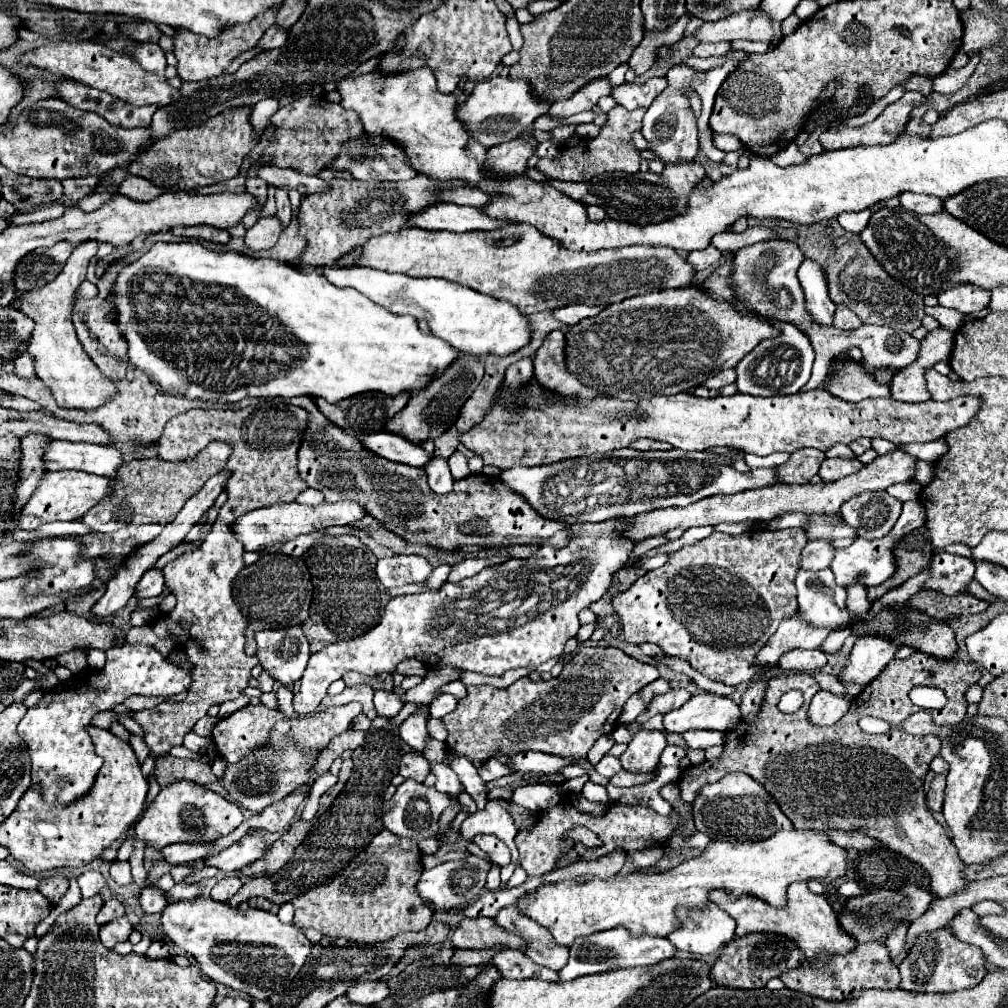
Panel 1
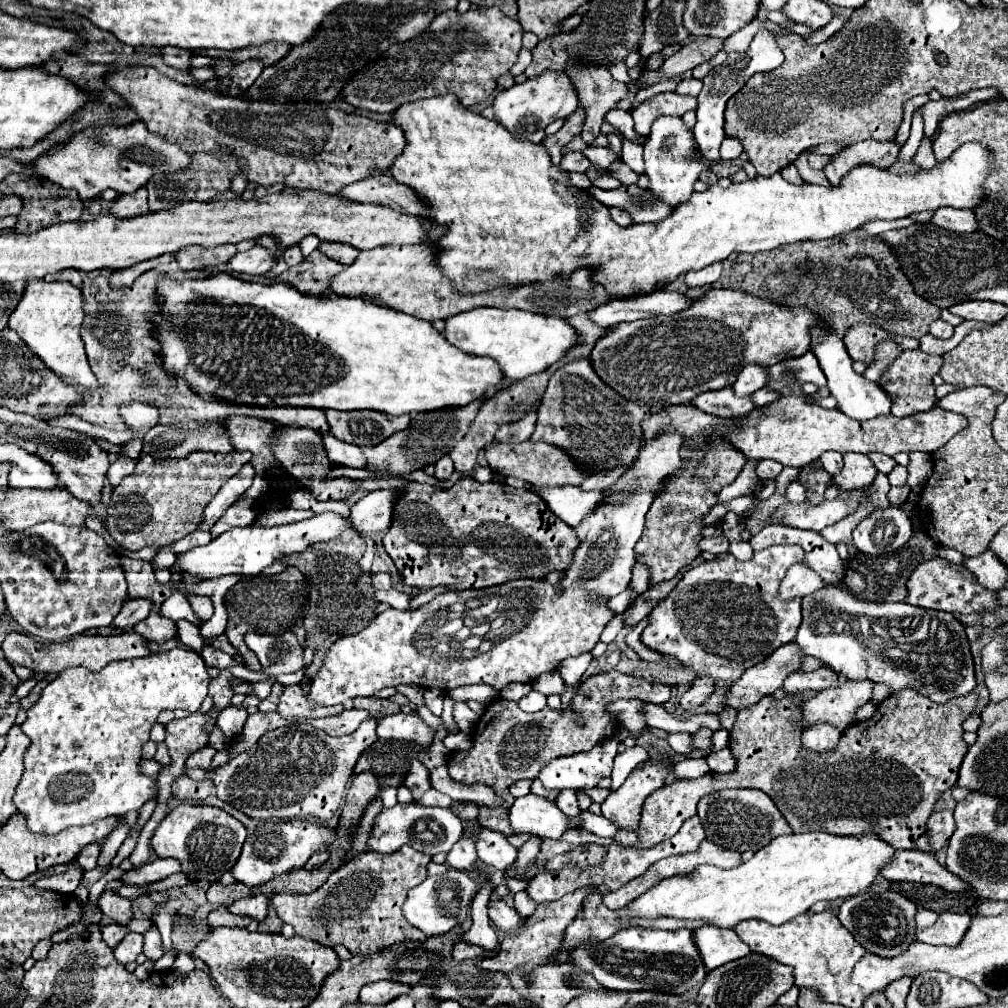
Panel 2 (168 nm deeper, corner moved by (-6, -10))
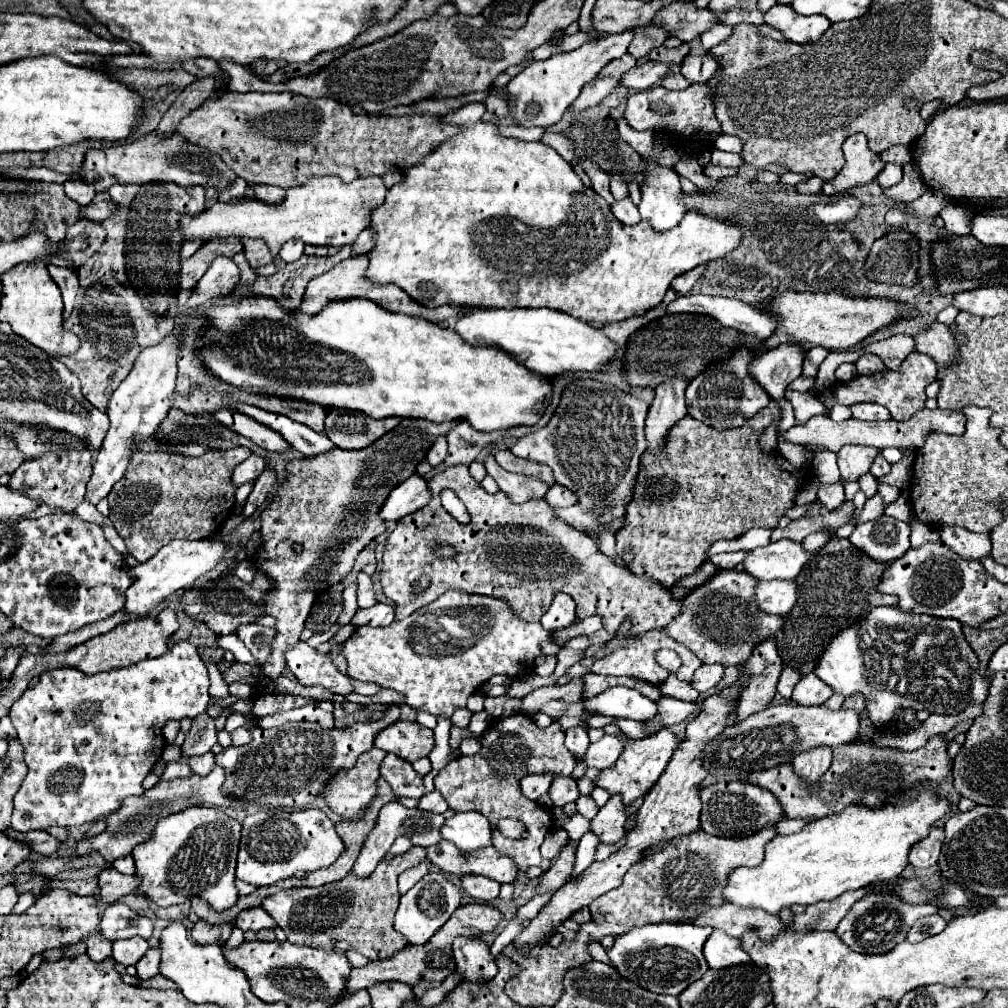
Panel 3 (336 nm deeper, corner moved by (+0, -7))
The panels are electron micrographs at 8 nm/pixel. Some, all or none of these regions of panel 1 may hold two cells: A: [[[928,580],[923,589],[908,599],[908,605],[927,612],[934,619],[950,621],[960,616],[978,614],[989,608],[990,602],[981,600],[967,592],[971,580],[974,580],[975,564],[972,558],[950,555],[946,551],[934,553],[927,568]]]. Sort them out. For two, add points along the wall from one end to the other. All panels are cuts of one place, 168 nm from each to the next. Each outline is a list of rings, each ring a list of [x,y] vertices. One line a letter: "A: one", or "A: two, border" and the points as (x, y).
A: two, border (923, 588), (933, 589), (944, 595), (957, 595), (960, 592), (966, 592)

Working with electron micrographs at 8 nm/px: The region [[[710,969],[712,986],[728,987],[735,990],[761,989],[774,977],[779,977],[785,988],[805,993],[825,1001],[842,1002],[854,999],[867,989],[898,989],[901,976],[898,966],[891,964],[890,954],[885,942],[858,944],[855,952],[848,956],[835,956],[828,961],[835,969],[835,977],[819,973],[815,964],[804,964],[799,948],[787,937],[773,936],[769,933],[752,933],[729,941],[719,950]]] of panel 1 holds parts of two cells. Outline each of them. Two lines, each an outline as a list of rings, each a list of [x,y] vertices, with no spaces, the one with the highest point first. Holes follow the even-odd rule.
[[[752,933],[729,941],[719,950],[710,969],[712,986],[728,987],[735,990],[761,989],[774,977],[782,977],[783,973],[796,969],[804,964],[804,957],[799,948],[787,937],[773,936],[769,933]]]
[[[885,942],[858,944],[855,952],[851,952],[848,956],[835,956],[828,961],[828,965],[835,969],[835,977],[827,977],[827,973],[819,973],[819,969],[815,969],[817,967],[815,964],[802,964],[796,969],[783,973],[780,979],[787,989],[833,1002],[854,999],[867,989],[898,989],[901,983],[899,968],[891,964]]]

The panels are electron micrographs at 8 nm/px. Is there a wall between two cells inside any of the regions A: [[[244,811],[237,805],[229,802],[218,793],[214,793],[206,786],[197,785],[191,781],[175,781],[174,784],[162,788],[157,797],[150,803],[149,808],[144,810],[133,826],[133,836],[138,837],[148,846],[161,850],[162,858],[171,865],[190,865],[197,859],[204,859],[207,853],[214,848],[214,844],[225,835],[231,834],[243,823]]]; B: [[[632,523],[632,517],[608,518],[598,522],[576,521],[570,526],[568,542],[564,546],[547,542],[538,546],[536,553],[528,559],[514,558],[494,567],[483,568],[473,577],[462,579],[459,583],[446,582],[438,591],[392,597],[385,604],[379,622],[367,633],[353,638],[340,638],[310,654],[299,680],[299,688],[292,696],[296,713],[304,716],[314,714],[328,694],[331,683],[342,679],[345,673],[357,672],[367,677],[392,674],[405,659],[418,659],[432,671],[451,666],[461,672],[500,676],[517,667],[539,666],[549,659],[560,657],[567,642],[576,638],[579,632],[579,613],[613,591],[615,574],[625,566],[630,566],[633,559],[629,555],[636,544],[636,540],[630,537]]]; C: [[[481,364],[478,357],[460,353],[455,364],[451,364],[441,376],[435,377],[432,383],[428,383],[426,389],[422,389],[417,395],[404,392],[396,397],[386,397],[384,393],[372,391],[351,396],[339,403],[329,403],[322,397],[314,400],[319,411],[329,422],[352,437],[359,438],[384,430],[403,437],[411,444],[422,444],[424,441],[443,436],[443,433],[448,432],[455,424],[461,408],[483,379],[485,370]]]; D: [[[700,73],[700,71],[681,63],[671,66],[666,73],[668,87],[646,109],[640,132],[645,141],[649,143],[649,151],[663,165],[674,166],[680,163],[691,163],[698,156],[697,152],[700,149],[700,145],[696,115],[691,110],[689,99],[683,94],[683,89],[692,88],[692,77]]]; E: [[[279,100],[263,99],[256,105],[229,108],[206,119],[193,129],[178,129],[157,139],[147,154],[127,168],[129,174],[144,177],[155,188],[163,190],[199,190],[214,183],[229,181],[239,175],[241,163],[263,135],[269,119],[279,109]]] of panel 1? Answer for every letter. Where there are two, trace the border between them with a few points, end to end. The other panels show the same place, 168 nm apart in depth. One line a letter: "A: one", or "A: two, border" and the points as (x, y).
A: two, border (213, 844), (173, 842), (167, 844), (161, 850)
B: one
C: two, border (411, 395), (404, 407), (383, 426), (384, 429)
D: one
E: two, border (252, 108), (248, 118), (252, 129), (258, 137)

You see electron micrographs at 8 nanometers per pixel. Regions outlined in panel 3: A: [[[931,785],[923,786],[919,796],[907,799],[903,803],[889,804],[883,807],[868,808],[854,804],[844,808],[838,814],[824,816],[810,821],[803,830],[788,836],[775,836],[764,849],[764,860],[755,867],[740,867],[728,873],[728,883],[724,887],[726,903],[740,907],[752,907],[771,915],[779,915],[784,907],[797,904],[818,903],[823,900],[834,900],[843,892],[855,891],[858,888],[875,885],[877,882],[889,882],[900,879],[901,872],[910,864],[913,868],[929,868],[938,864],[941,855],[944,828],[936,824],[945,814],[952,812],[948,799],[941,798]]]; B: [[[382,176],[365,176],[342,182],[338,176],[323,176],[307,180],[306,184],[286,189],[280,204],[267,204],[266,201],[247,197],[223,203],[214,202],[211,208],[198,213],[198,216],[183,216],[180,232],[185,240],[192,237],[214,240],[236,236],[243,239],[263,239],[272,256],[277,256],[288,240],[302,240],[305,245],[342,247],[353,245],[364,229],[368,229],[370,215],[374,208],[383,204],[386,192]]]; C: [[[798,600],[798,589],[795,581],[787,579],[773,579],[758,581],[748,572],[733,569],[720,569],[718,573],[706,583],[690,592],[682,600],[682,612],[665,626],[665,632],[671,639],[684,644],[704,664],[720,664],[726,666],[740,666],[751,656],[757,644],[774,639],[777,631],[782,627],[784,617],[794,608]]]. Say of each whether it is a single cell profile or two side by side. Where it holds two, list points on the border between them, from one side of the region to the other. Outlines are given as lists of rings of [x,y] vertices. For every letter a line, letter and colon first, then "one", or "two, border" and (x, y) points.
A: two, border (936, 825), (925, 837), (919, 839), (910, 848), (907, 854), (909, 863)
B: one
C: two, border (758, 581), (754, 587), (753, 594), (756, 605), (771, 615), (783, 617)

